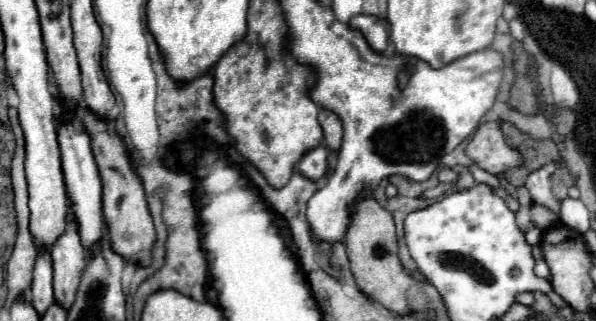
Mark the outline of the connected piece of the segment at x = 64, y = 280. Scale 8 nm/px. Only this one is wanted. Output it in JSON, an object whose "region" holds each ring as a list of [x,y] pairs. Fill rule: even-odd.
{"region":[[[72,209],[66,215],[66,227],[52,245],[54,261],[54,297],[64,297],[64,305],[72,305],[80,269],[84,269],[84,245],[78,235],[78,221]]]}

